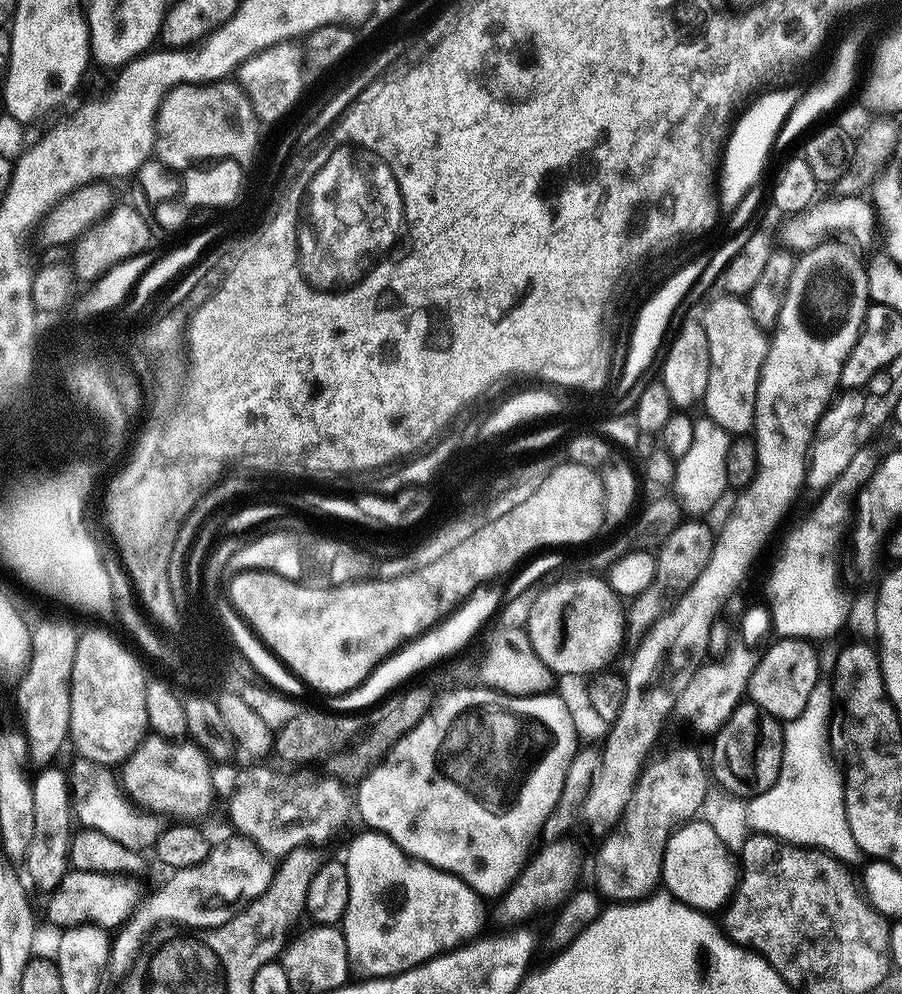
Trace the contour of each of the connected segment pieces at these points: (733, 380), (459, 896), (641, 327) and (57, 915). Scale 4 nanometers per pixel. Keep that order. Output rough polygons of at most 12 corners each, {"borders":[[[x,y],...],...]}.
{"borders":[[[747,299],[703,305],[702,408],[729,434],[754,428],[770,340]],[[364,830],[342,931],[365,977],[481,935],[485,901]],[[704,252],[635,311],[620,393],[629,395],[669,335],[673,314],[708,266]],[[70,870],[51,889],[57,929],[127,923],[142,893],[106,872]]]}

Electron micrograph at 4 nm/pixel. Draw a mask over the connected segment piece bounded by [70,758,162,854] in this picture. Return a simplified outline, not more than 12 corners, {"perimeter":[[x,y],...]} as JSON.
{"perimeter":[[76,758],[74,816],[141,854],[161,821],[141,815],[111,767]]}

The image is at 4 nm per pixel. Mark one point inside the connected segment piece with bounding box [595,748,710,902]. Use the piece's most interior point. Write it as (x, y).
(670, 791)

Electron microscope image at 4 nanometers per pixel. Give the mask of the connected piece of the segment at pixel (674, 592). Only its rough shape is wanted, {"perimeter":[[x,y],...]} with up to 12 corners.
{"perimeter":[[688,518],[662,540],[629,625],[660,619],[712,557],[714,528]]}

